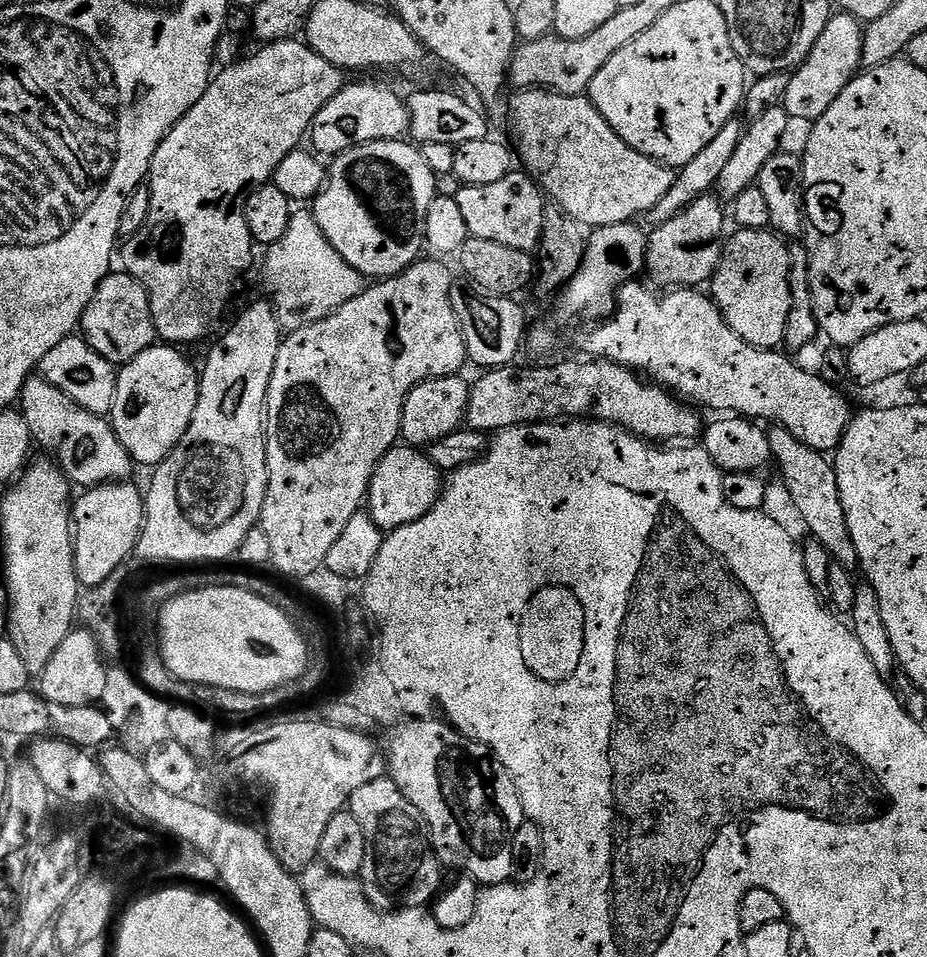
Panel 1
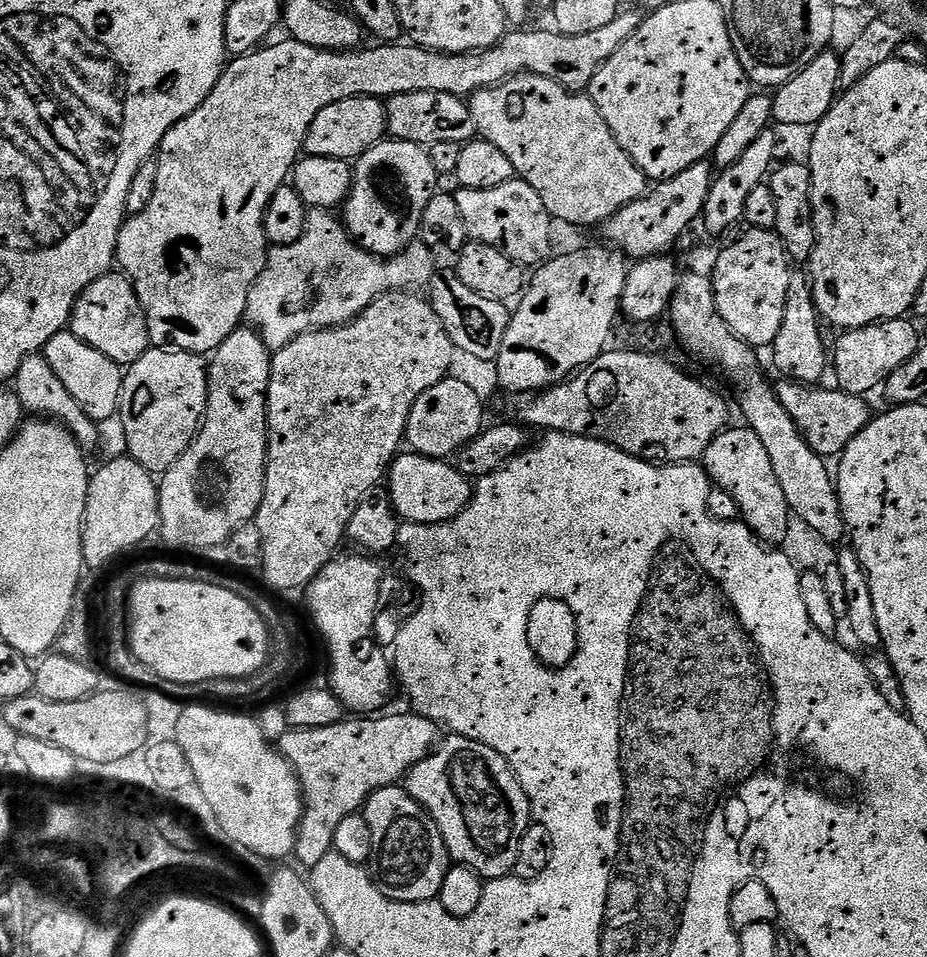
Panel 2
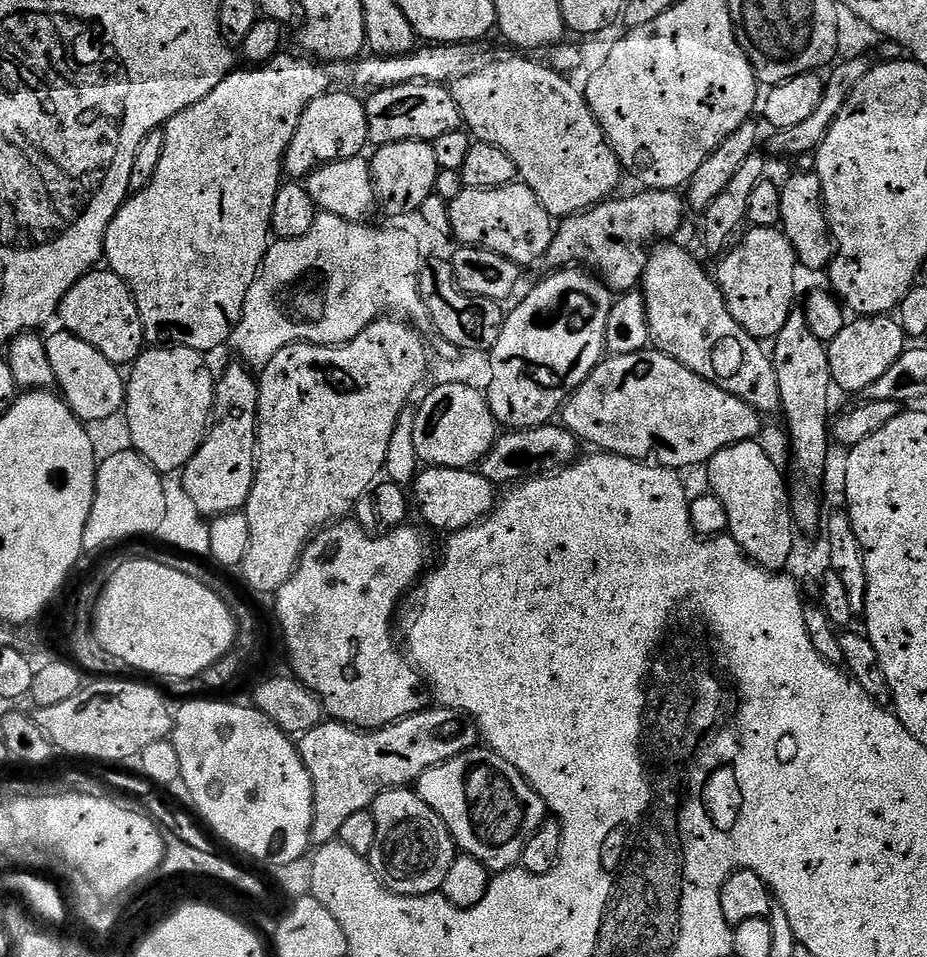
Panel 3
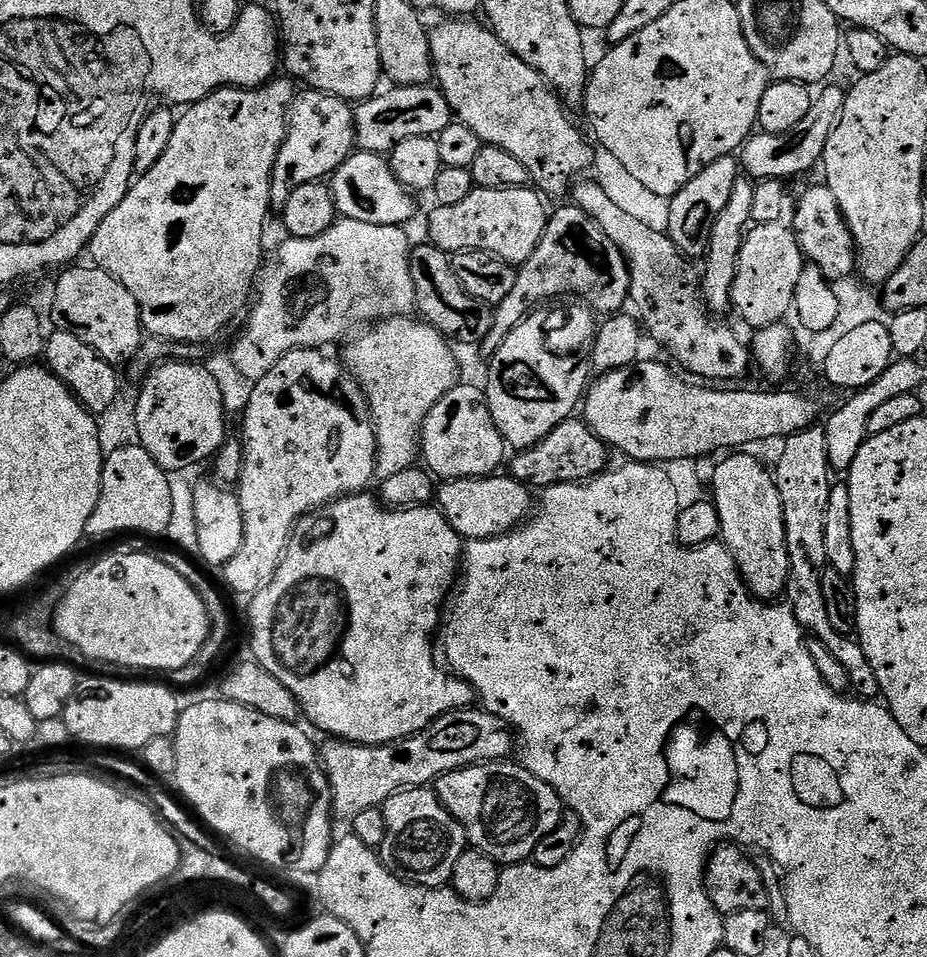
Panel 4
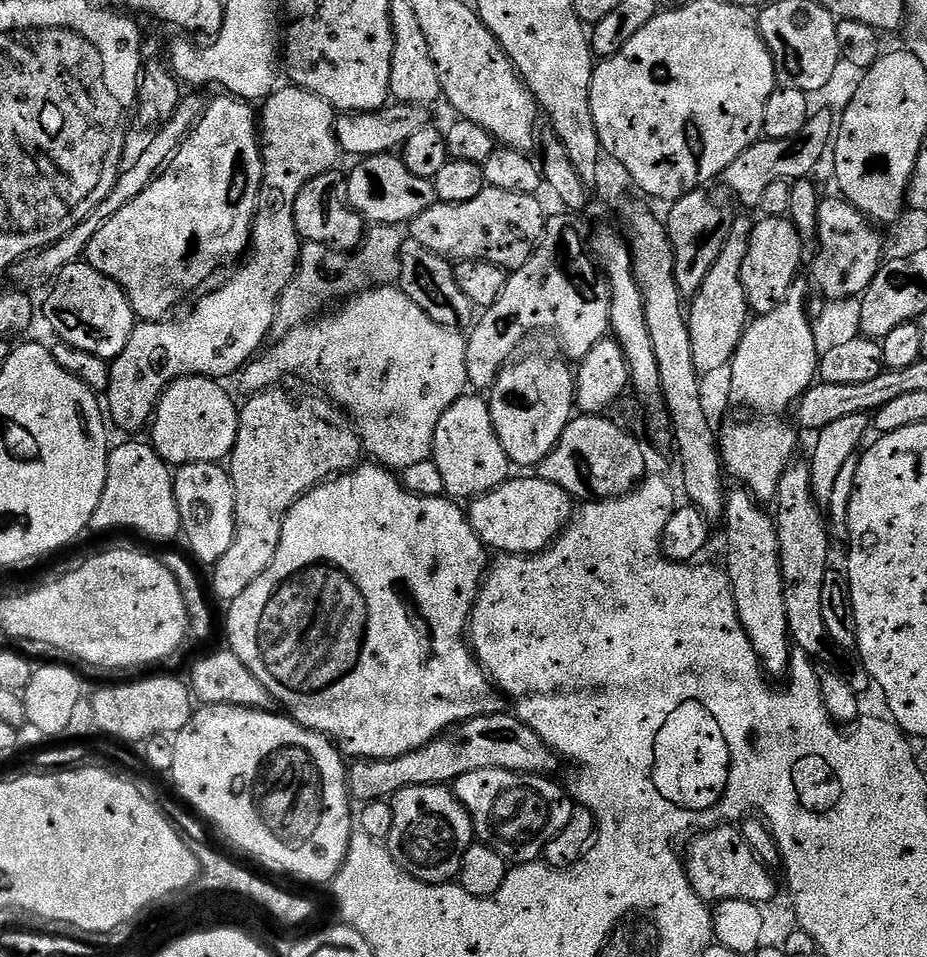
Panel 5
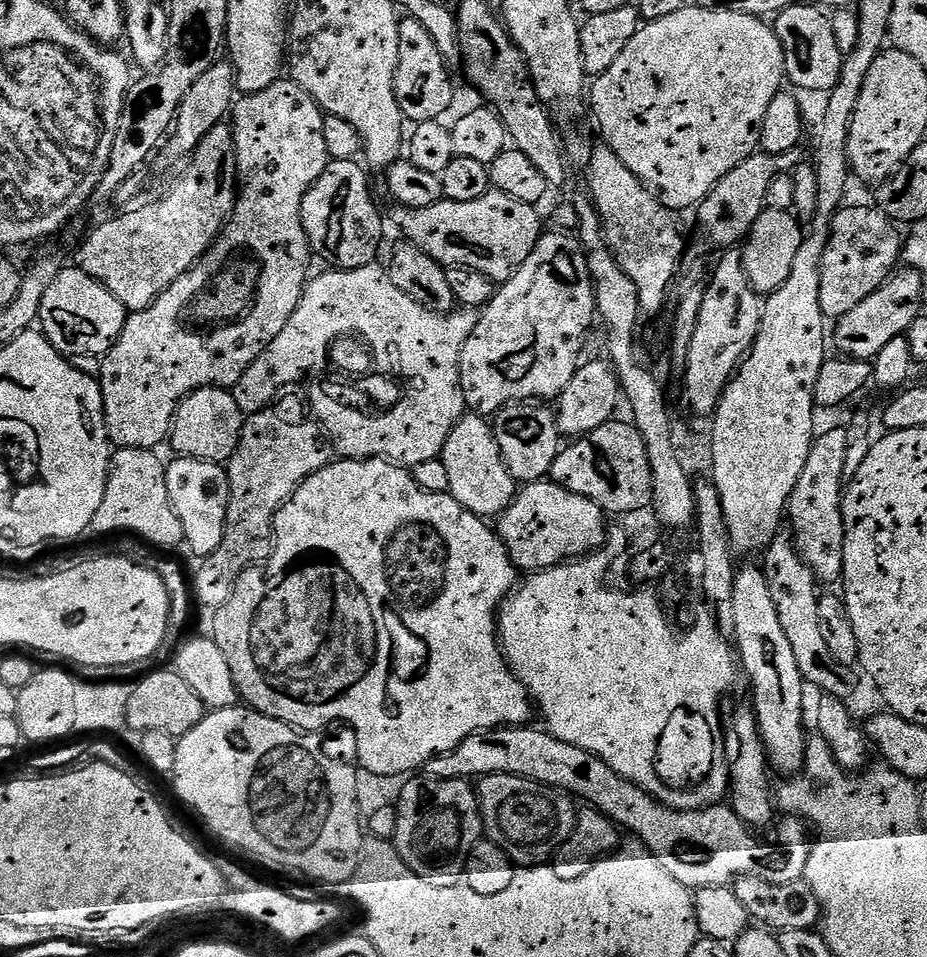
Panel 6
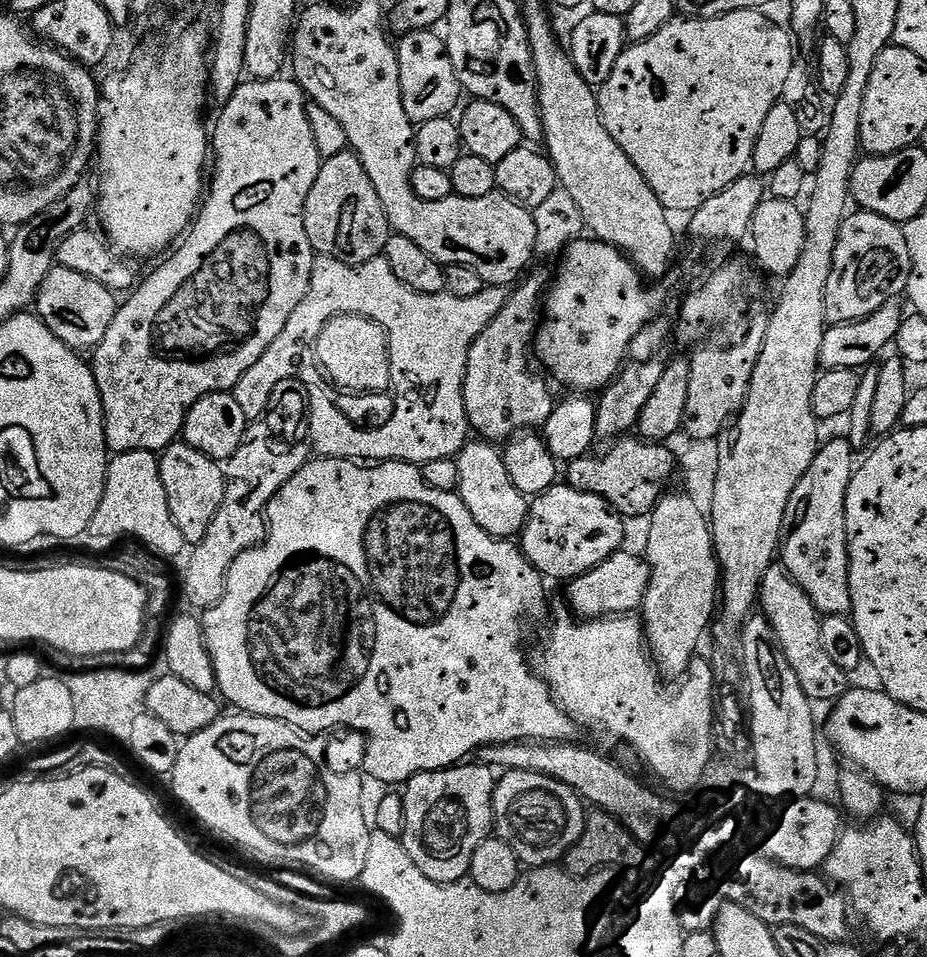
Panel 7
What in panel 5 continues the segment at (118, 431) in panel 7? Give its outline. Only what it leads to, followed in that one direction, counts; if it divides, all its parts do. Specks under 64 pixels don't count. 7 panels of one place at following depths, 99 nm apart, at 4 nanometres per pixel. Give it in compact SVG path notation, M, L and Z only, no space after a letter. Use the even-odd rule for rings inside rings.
M277 87L258 112L264 184L244 265L224 288L205 291L185 316L137 323L126 350L111 361L106 412L113 425L132 432L128 434L140 434L136 432L149 427L160 395L175 380L183 376L210 376L218 381L224 376L235 377L265 347L264 339L273 331L279 300L300 264L302 241L292 217L296 196L311 180L333 171L336 159L342 156L336 137L336 109L318 94L287 87Z

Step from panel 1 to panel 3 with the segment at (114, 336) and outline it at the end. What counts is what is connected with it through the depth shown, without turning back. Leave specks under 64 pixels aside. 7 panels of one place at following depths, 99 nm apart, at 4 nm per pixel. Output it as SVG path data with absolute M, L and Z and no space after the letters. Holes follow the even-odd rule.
M110 270L100 271L88 272L68 291L66 298L62 298L60 303L58 320L64 323L61 324L63 331L72 332L78 338L82 338L82 342L90 342L90 346L94 346L94 350L102 350L102 354L106 354L110 362L114 362L117 366L128 366L137 360L146 348L142 318L138 314L138 306L126 281L118 278L118 274Z

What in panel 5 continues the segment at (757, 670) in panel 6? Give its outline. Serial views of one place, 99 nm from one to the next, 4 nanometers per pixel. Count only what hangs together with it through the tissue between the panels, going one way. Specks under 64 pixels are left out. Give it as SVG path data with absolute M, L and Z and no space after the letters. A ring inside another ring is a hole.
M747 490L729 491L724 505L722 527L728 531L728 581L734 594L738 618L762 661L769 677L787 677L792 662L784 579L780 569L780 543L776 521L763 512L755 496Z

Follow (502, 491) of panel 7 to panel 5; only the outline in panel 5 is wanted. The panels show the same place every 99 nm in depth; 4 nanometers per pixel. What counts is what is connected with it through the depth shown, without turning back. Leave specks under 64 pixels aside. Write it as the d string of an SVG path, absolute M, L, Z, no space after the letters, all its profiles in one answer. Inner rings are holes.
M465 394L442 414L438 430L434 430L434 446L431 459L442 473L442 486L451 499L460 502L463 496L475 498L494 490L509 479L510 461L498 434L492 425L492 415L487 399L480 394Z

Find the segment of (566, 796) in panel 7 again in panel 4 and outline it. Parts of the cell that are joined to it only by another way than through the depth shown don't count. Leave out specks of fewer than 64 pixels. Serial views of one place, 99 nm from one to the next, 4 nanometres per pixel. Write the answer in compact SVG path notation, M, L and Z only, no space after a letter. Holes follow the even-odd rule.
M512 763L472 764L468 768L446 773L434 784L434 791L442 806L462 825L468 835L468 844L494 858L501 866L525 863L531 857L534 846L538 846L538 842L542 842L542 838L546 838L546 834L550 834L550 830L558 826L566 811L564 803L553 788L530 774L523 763Z

